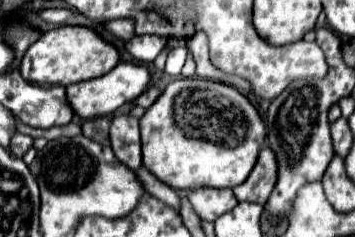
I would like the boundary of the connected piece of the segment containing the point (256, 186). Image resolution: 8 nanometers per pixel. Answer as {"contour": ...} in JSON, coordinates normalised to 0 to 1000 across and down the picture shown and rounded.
{"contour":[[[749,612],[732,637],[732,662],[704,730],[704,747],[687,764],[687,781],[659,789],[659,823],[670,848],[710,848],[744,865],[783,764],[783,679],[777,646]]]}

